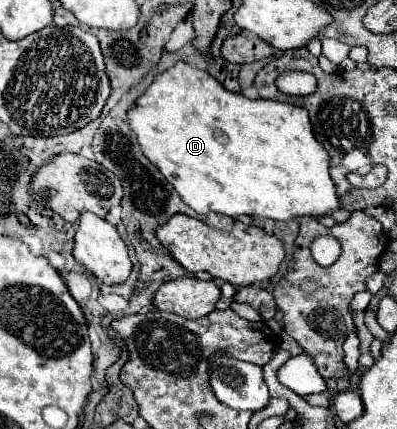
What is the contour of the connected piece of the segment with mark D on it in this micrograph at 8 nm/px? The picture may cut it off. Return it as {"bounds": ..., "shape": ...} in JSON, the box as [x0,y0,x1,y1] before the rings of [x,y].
{"bounds":[128,62,342,222],"shape":[[[178,62],[176,66],[172,66],[170,70],[158,74],[154,78],[150,88],[136,100],[136,104],[128,112],[128,122],[130,122],[130,128],[138,136],[138,142],[140,142],[140,148],[142,148],[144,156],[148,156],[148,160],[152,160],[152,164],[158,166],[158,170],[176,188],[176,192],[182,196],[182,200],[190,208],[194,208],[198,214],[218,212],[218,214],[226,214],[226,216],[232,216],[232,218],[248,214],[248,216],[260,216],[260,218],[272,218],[272,220],[284,220],[286,222],[286,220],[298,218],[298,216],[328,216],[334,210],[342,208],[342,202],[340,202],[340,196],[336,192],[336,186],[334,186],[334,182],[332,182],[332,178],[328,174],[330,156],[324,150],[324,146],[314,138],[312,124],[310,124],[310,118],[308,118],[308,110],[304,110],[300,106],[292,106],[292,104],[276,102],[276,100],[248,100],[242,94],[228,92],[208,72],[202,72],[202,70],[192,68],[192,66],[184,64],[184,62]]]}

